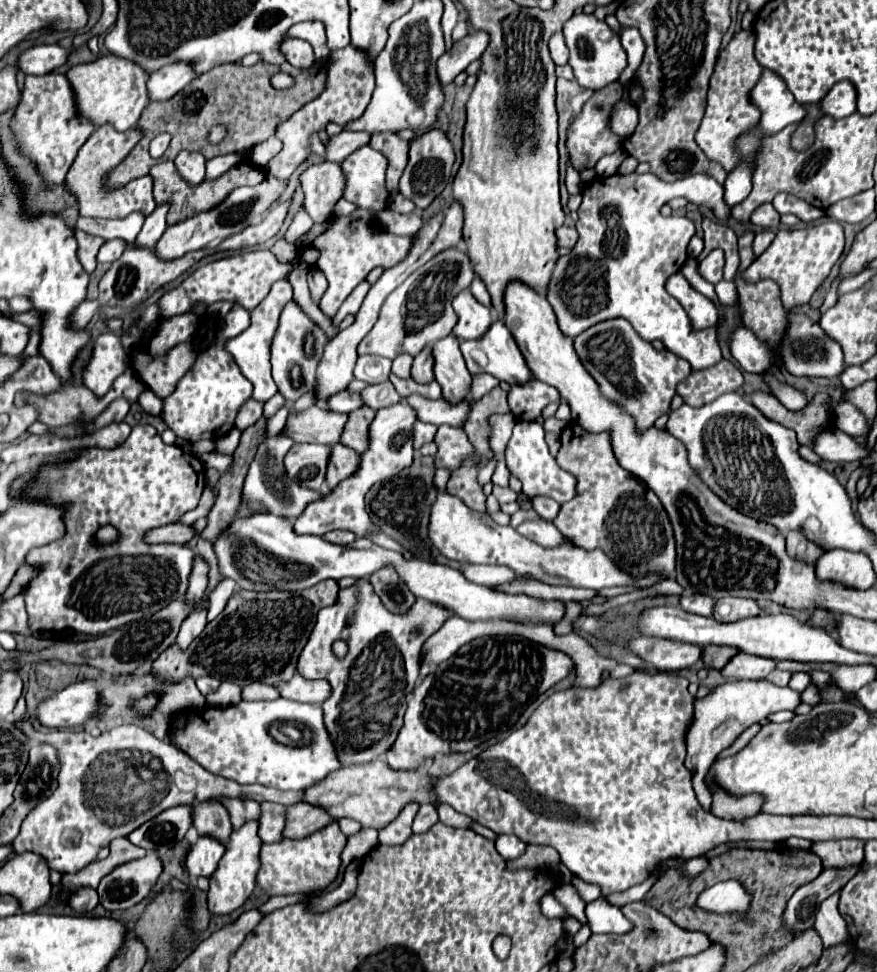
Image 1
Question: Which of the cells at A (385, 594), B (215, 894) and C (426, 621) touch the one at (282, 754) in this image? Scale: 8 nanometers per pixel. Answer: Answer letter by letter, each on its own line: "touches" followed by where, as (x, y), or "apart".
A: apart
B: apart
C: touches (330, 736)

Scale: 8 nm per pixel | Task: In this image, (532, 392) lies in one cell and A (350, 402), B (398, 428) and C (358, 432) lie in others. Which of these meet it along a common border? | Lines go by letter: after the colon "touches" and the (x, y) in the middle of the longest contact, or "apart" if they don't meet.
A: apart
B: apart
C: apart

